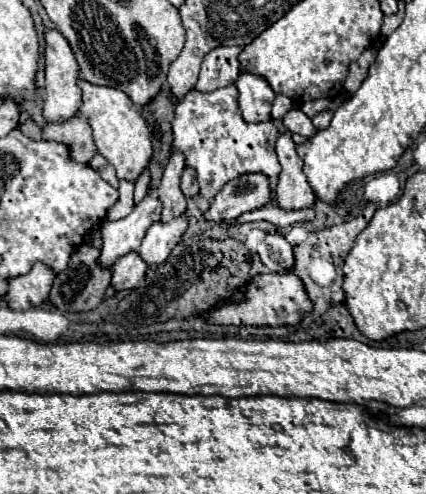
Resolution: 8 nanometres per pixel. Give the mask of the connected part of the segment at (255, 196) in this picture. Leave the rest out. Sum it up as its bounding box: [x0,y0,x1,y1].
[202,174,270,222]

